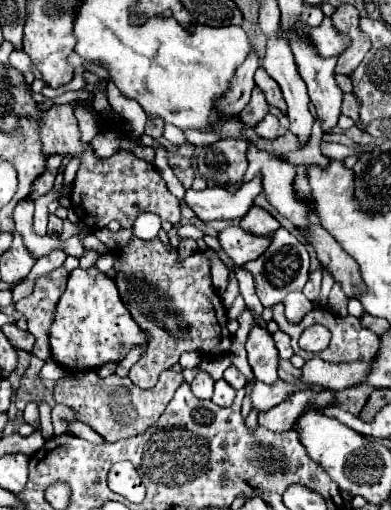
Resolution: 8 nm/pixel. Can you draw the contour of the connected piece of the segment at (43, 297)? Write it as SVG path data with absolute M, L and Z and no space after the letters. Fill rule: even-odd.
M56 268L50 274L40 276L34 284L32 294L16 302L16 310L28 320L28 332L36 338L30 354L34 354L40 360L50 358L48 330L54 320L56 304L60 300L60 286L66 286L64 268Z

